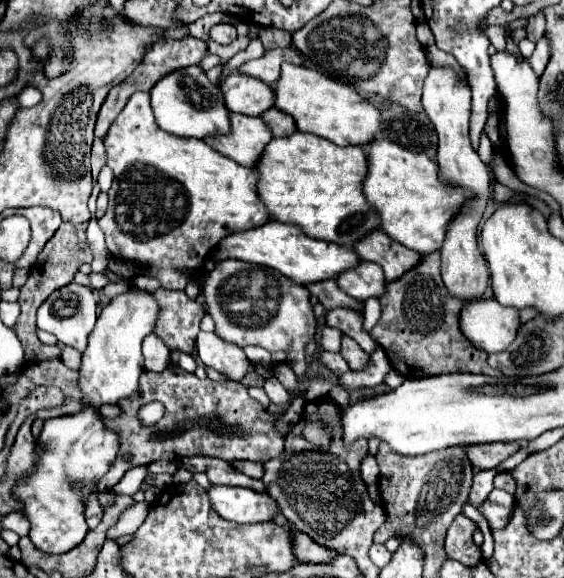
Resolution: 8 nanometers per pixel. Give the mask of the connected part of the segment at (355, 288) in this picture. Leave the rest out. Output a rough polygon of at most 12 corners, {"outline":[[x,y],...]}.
{"outline":[[359,263],[337,285],[357,301],[385,293],[383,269]]}

